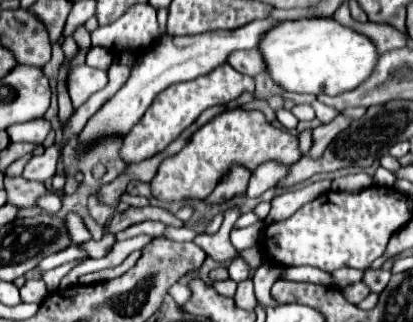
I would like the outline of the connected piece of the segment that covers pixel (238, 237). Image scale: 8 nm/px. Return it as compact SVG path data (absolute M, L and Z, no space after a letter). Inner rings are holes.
M251 225L245 229L233 229L231 231L231 243L237 251L243 251L247 247L255 247L261 239L261 227L263 225Z

